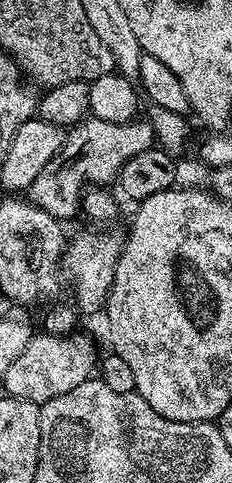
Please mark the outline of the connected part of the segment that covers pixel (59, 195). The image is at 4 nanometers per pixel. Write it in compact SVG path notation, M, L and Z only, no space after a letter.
M84 119L75 127L67 128L64 144L54 161L34 177L30 201L55 219L67 221L75 211L81 210L82 196L89 185L111 184L130 157L150 149L155 143L156 134L147 121L111 123L105 119Z

